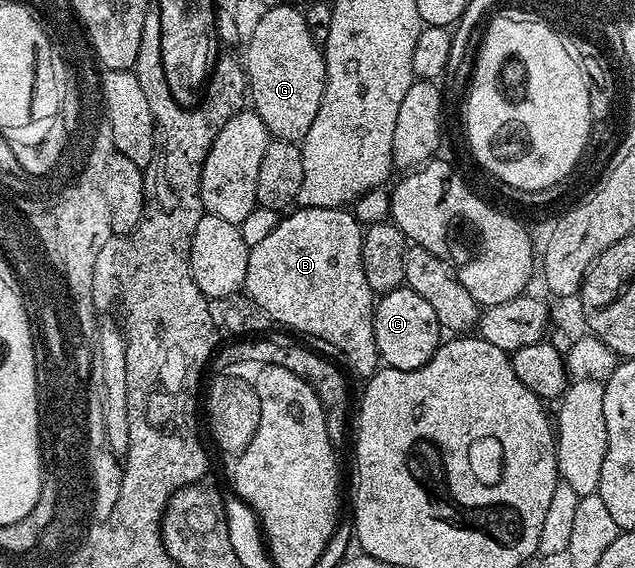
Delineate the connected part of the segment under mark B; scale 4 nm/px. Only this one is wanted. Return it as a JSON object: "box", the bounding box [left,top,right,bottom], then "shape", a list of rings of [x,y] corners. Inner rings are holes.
{"box":[243,206,381,377],"shape":[[[298,206],[281,217],[277,228],[263,241],[249,248],[243,291],[255,301],[255,305],[259,305],[259,309],[271,316],[274,324],[282,323],[293,331],[302,331],[330,343],[349,362],[350,372],[353,370],[357,375],[368,377],[378,371],[381,354],[375,345],[375,292],[371,285],[367,285],[367,277],[363,274],[362,234],[362,224],[353,216],[352,210]]]}

